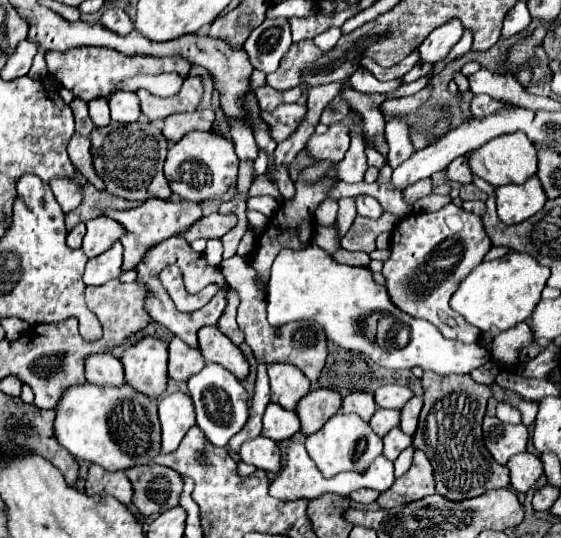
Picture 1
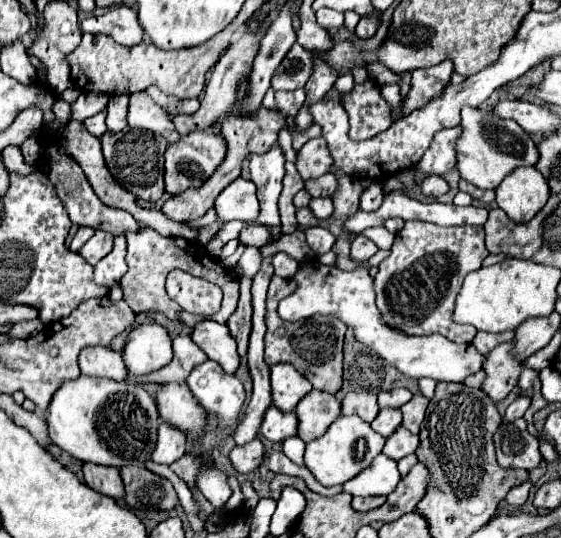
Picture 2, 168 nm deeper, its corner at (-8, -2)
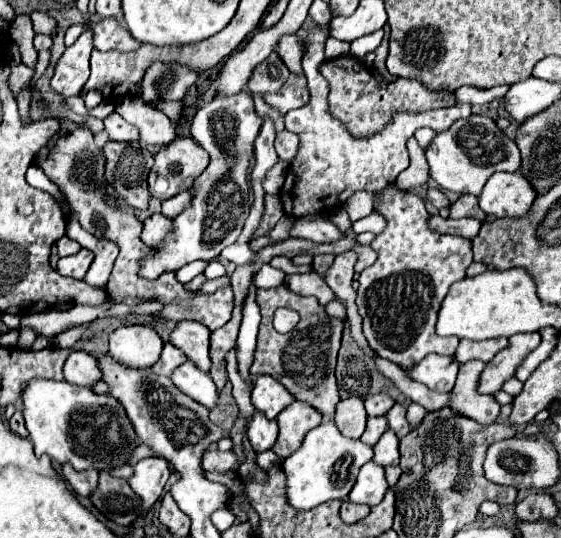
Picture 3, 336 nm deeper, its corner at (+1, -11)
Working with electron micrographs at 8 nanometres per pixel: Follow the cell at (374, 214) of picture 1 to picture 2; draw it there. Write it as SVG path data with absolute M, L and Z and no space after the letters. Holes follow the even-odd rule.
M372 183L360 195L360 209L362 211L376 211L382 205L382 187L380 183Z

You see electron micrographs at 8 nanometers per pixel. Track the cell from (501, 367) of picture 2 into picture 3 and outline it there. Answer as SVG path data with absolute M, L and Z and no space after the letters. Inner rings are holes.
M471 360L461 364L449 406L459 414L477 420L479 424L491 424L499 416L501 406L493 394L477 392L477 380L483 368L485 368L485 362L481 360Z

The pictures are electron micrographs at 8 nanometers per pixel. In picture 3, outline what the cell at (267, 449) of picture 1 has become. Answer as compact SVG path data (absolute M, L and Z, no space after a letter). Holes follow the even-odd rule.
M207 450L203 454L203 468L207 472L221 472L221 474L225 474L225 472L231 472L235 464L237 464L237 454L231 452L231 450L229 452L221 452L221 450L211 452L211 450Z

